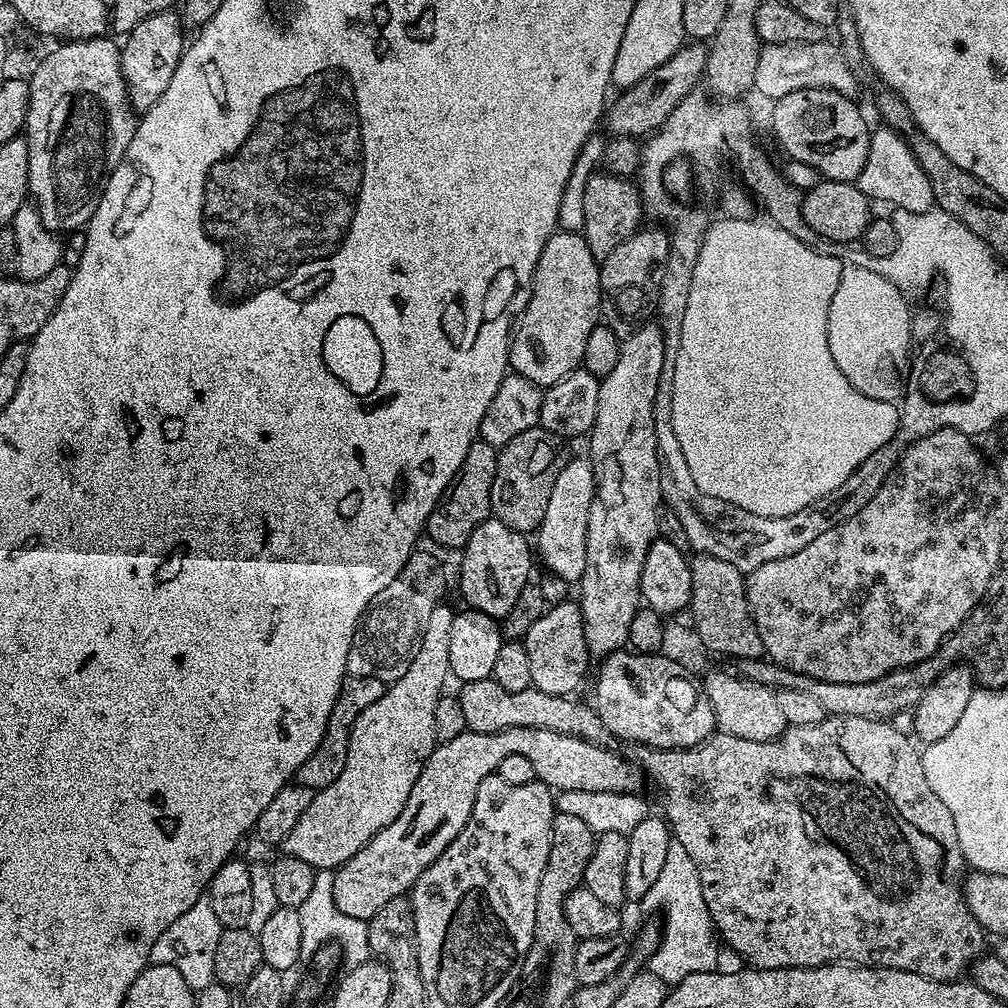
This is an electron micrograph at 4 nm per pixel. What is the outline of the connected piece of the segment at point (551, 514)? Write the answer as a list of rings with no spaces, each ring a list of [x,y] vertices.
[[[569,459],[565,463],[554,482],[554,490],[550,490],[546,514],[534,536],[534,548],[538,553],[539,563],[541,560],[551,575],[562,578],[570,586],[579,582],[586,570],[586,526],[596,493],[596,473],[592,471],[591,459],[583,459]]]

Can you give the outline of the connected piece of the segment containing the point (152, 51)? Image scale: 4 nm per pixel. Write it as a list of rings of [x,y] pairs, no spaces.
[[[175,11],[159,12],[134,26],[134,30],[126,33],[120,50],[122,78],[126,89],[126,98],[137,113],[143,114],[166,94],[166,86],[170,86],[170,78],[174,78],[174,70],[184,53],[186,39],[182,20]]]

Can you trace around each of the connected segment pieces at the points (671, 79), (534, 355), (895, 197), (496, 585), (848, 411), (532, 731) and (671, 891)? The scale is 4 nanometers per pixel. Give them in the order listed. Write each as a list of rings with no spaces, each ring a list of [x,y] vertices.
[[[685,43],[675,52],[674,57],[648,74],[641,82],[619,93],[620,96],[613,104],[611,101],[604,115],[604,127],[609,131],[607,133],[611,137],[642,138],[661,129],[685,96],[691,94],[701,83],[707,60],[707,47],[703,43]]]
[[[557,230],[542,246],[532,293],[510,337],[511,371],[541,386],[566,378],[566,374],[581,367],[586,338],[590,338],[590,330],[600,319],[599,263],[590,254],[590,246],[586,246],[581,233]]]
[[[880,126],[877,132],[875,129],[869,135],[866,166],[862,166],[862,174],[858,174],[854,183],[869,201],[881,200],[884,204],[893,204],[893,209],[902,212],[928,212],[934,206],[930,199],[932,184],[912,158],[909,141],[887,126]]]
[[[489,518],[481,522],[470,534],[462,549],[460,560],[460,592],[469,609],[493,618],[510,614],[510,606],[518,602],[518,594],[530,582],[528,576],[534,564],[534,552],[530,540],[523,532],[516,532],[500,520]]]
[[[723,218],[717,222],[709,223],[707,232],[704,233],[702,250],[698,250],[698,266],[694,266],[694,282],[690,282],[690,298],[686,302],[686,318],[682,318],[682,338],[678,346],[678,354],[674,362],[674,390],[672,391],[672,421],[674,422],[674,435],[678,437],[678,442],[682,446],[682,455],[686,457],[686,466],[690,466],[690,474],[694,477],[694,482],[698,485],[698,490],[710,498],[722,498],[722,502],[730,502],[734,506],[742,506],[742,510],[750,510],[750,514],[758,514],[766,518],[782,518],[786,514],[798,514],[802,506],[810,506],[815,500],[823,500],[828,497],[830,490],[838,490],[874,450],[886,446],[896,436],[900,428],[900,409],[890,401],[876,401],[874,398],[867,397],[860,393],[847,381],[846,375],[838,368],[834,357],[830,354],[830,346],[827,344],[827,315],[830,314],[831,299],[834,292],[838,289],[840,275],[843,274],[845,265],[838,258],[830,258],[830,254],[822,254],[819,248],[812,247],[811,244],[803,244],[799,236],[790,234],[782,230],[778,225],[771,222],[759,224],[756,218]]]
[[[511,728],[501,732],[482,734],[481,732],[464,732],[444,743],[437,743],[430,758],[422,766],[422,774],[418,774],[418,782],[414,782],[414,790],[410,790],[410,798],[406,798],[406,806],[402,814],[386,830],[374,834],[354,858],[350,858],[341,868],[333,871],[334,903],[342,913],[351,918],[369,921],[386,902],[411,893],[416,879],[427,870],[433,862],[458,838],[458,834],[466,826],[470,814],[474,810],[474,798],[478,794],[478,786],[488,776],[493,775],[498,762],[503,762],[509,754],[522,754],[534,765],[536,779],[547,784],[557,793],[570,790],[606,790],[607,792],[639,793],[640,787],[646,784],[646,777],[639,765],[623,760],[616,752],[599,748],[599,743],[583,740],[580,736],[563,736],[561,732],[542,730],[541,728]]]
[[[676,837],[672,838],[666,850],[665,865],[657,881],[640,901],[640,906],[648,912],[658,909],[662,904],[665,918],[662,919],[661,940],[654,955],[648,959],[648,970],[669,986],[679,984],[690,974],[717,971],[719,943],[702,895],[701,878],[686,846],[678,842]]]

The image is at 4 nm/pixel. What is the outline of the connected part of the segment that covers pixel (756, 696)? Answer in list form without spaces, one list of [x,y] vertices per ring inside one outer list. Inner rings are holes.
[[[731,671],[728,672],[712,672],[705,680],[702,680],[702,691],[714,710],[717,729],[725,736],[746,738],[750,742],[777,740],[789,725],[778,707],[776,692],[769,690],[769,688],[762,686],[758,682],[750,682],[733,674]]]

